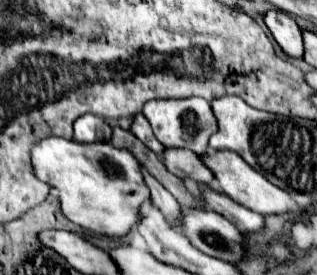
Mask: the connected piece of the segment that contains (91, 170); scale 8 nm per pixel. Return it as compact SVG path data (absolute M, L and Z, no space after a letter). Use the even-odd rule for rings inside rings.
M48 136L34 142L30 156L34 176L60 192L64 216L84 230L104 236L126 236L138 222L140 202L150 200L144 178L140 178L142 164L128 150L114 148L110 142L80 144Z

